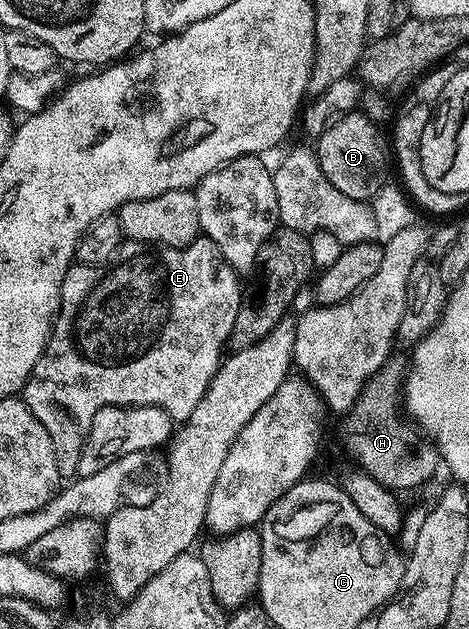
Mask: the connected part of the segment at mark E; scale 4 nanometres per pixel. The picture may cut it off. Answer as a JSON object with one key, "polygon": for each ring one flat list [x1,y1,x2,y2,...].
{"polygon":[[198,237,191,245,186,247,159,247,152,243,122,242,117,248,116,255,104,265,92,267,86,263,77,263,70,266,65,280,61,286,61,306,57,308,57,314,53,320,53,333,50,335,39,361,35,361,35,369,29,374,29,380,25,383,23,398,25,404,31,409,31,413,41,422,43,429,51,437,51,445,55,449,55,465,63,477,77,475,79,465,79,453,83,449,85,439,89,436,91,421,95,413,104,407,161,407,174,421,184,421,195,413,195,407,199,401,203,401,203,395,207,393,213,378,220,370,223,356,227,351,227,344,231,337,231,329,235,325,235,317,239,317,241,300,241,283,238,272,227,265,223,253,219,253,219,245,215,241,204,237]]}

